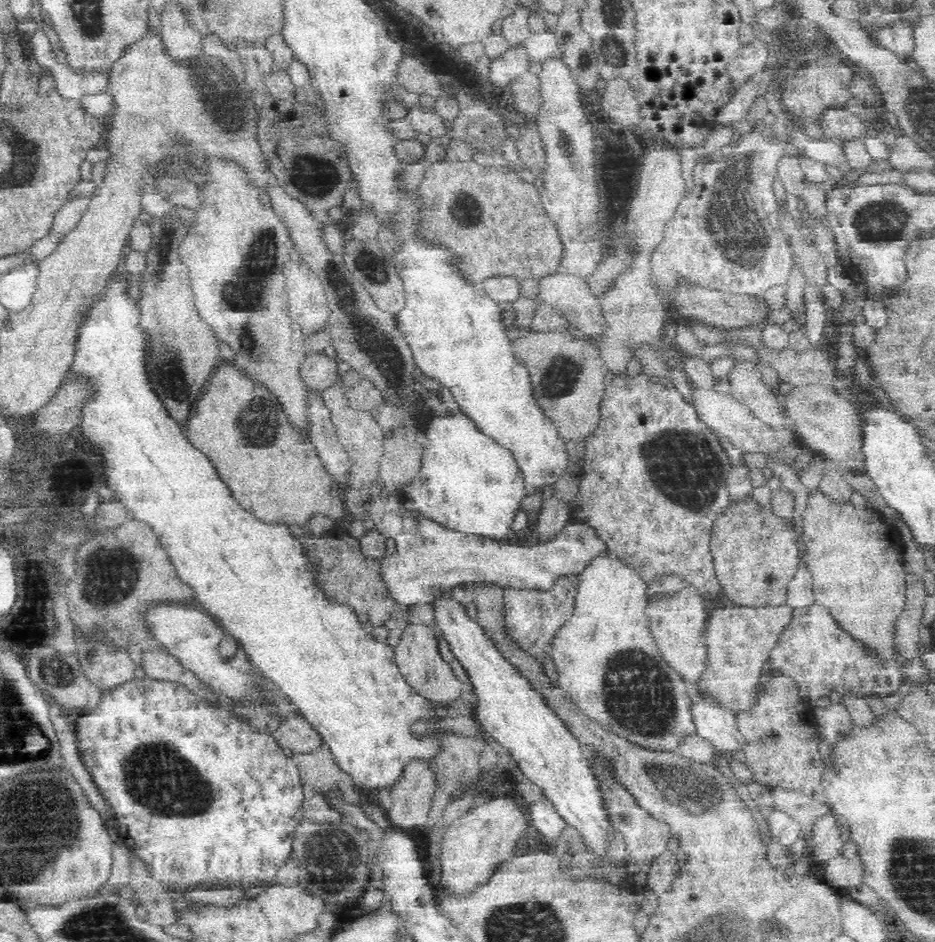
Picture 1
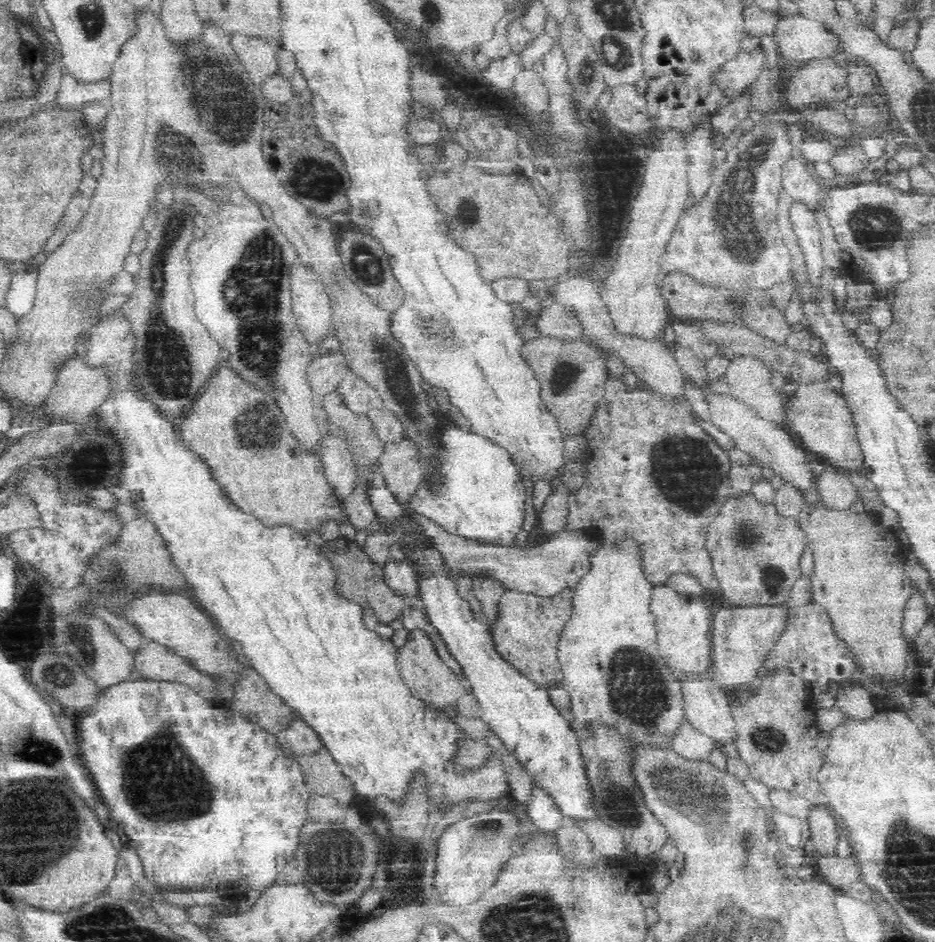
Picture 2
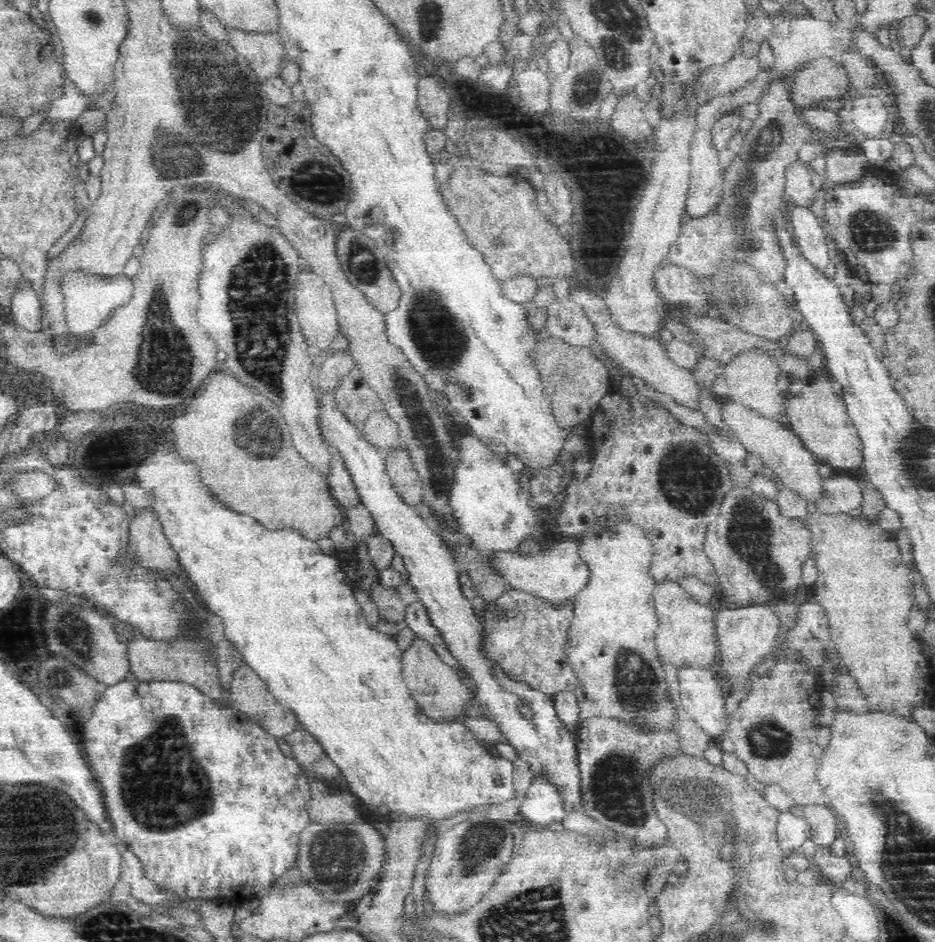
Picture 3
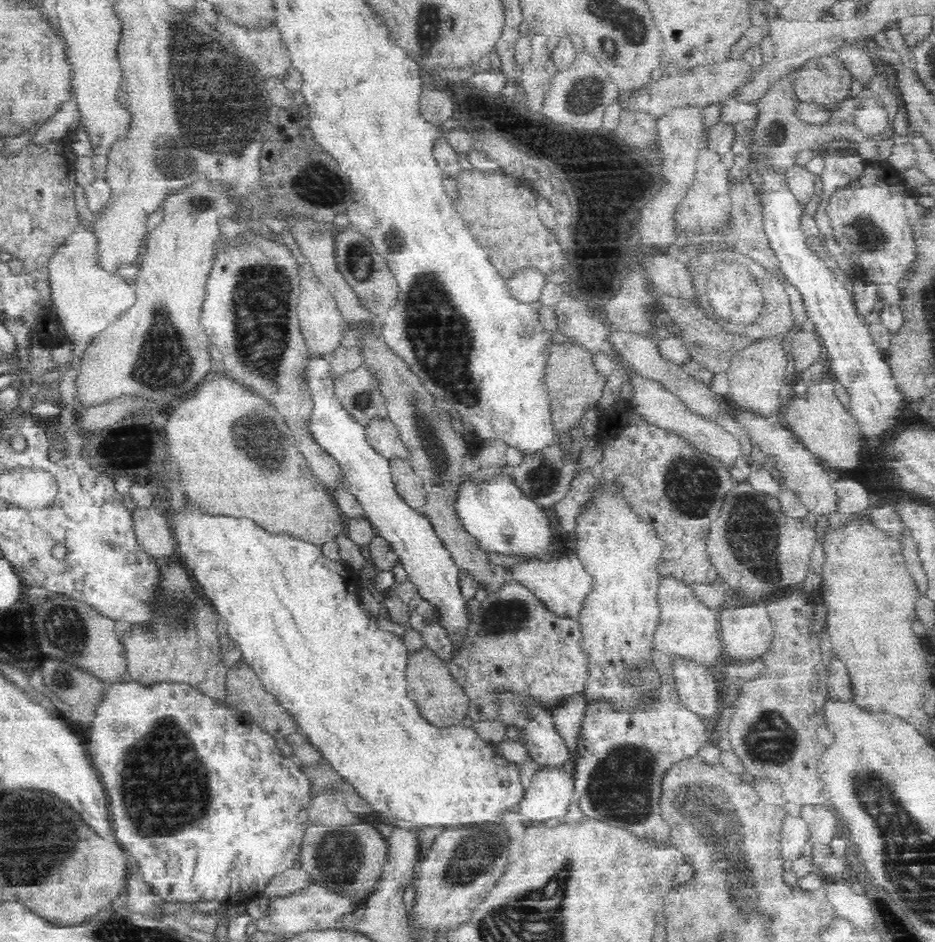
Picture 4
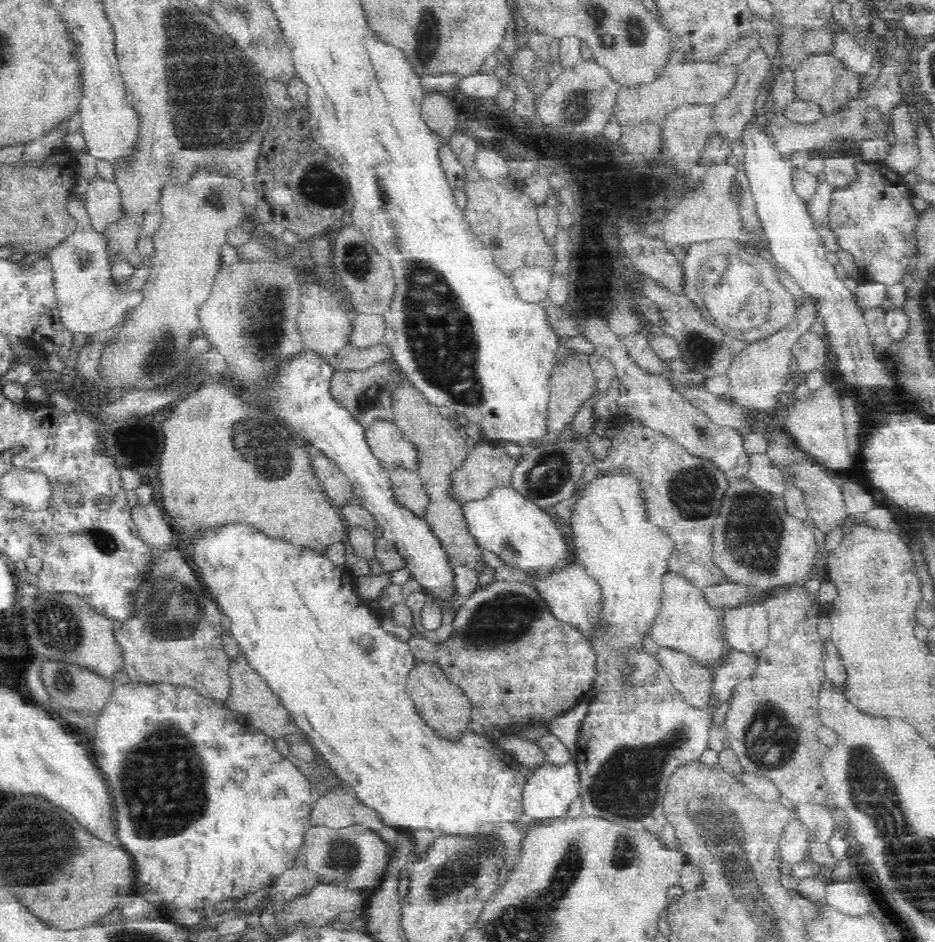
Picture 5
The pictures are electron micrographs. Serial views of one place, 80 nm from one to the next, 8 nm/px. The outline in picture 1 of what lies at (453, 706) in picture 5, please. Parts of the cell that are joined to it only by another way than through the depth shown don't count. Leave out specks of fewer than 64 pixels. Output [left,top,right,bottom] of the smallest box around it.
[393,622,462,706]

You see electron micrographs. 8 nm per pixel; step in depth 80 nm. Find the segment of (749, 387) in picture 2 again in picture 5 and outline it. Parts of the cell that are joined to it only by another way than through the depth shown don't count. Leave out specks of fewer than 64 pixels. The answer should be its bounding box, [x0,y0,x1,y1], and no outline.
[727,294,817,417]

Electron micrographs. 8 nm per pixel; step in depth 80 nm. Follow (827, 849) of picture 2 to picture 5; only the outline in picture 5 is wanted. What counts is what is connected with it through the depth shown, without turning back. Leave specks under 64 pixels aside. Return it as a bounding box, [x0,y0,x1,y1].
[798,804,834,840]

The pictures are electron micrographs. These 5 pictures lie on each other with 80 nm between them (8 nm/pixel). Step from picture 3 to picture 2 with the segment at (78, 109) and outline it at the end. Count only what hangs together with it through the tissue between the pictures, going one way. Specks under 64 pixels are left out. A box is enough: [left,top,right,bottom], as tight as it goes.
[56,65,112,110]

